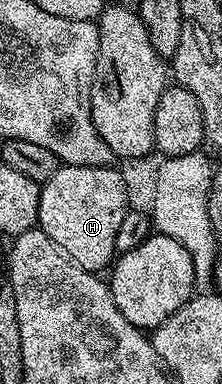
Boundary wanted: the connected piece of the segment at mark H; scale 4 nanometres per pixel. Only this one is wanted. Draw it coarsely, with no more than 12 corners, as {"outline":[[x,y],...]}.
{"outline":[[61,165],[38,230],[86,271],[110,268],[129,203],[114,166]]}

